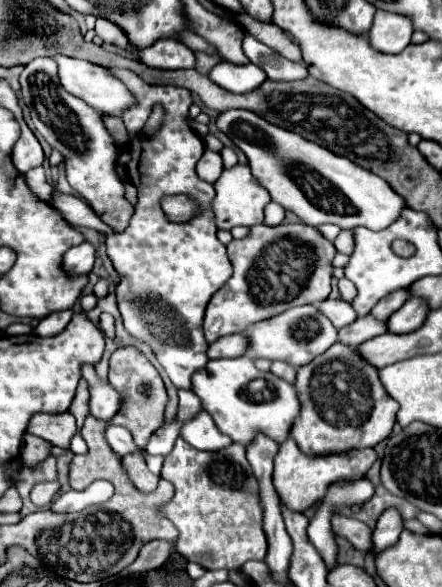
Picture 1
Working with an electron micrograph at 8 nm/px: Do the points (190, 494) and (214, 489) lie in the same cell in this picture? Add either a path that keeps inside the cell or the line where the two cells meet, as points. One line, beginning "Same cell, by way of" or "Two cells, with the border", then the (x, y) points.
Same cell, by way of (203, 491)

